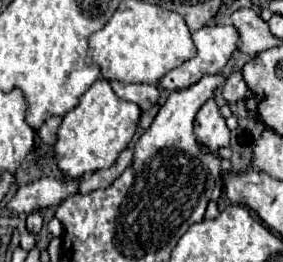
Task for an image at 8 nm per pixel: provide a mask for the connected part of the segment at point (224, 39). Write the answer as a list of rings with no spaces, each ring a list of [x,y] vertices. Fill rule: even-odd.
[[[231,24],[203,26],[193,32],[193,42],[197,48],[197,56],[167,72],[157,82],[157,88],[165,88],[169,92],[183,90],[193,86],[203,76],[219,74],[237,48],[237,30]]]

